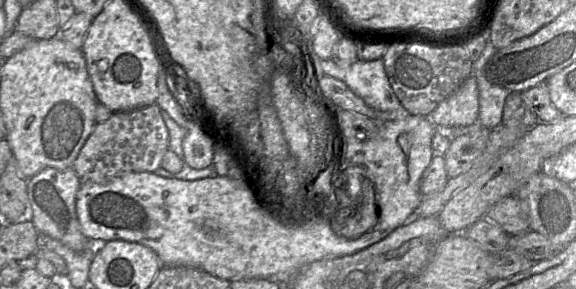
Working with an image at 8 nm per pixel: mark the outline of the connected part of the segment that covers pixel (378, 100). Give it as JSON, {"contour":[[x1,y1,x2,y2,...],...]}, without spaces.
{"contour":[[321,59,325,75,343,81,357,96,372,108,384,113,387,119,411,115,394,93,383,60,357,60,348,67,340,67,331,59]]}

